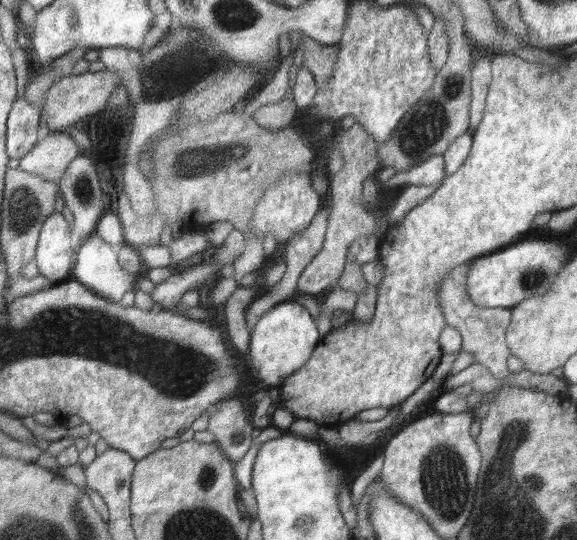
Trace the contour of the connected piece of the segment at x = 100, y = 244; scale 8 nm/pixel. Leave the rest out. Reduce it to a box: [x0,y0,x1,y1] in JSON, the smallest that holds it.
[76,235,141,302]

